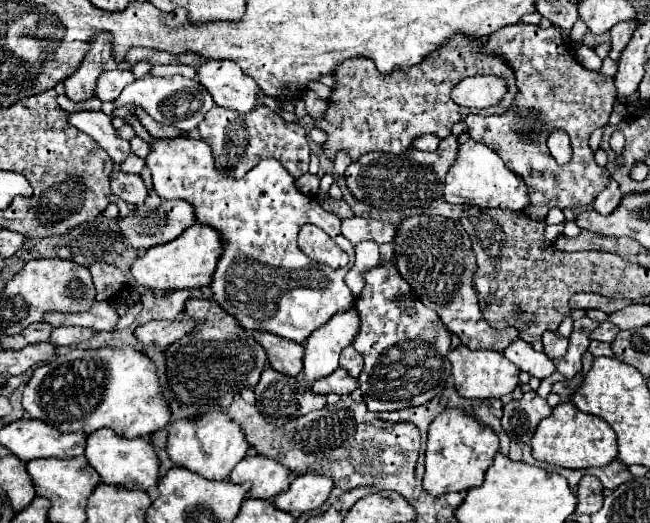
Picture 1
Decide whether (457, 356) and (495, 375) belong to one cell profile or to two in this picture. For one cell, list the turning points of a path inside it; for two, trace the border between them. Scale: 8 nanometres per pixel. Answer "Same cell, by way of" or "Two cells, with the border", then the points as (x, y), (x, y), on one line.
Same cell, by way of (492, 371)

